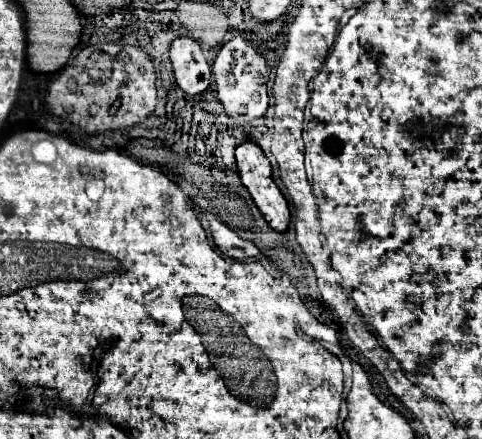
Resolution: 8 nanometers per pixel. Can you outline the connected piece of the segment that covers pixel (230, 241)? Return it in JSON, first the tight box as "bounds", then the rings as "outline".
{"bounds":[213,228,261,258],"outline":[[[219,228],[219,230],[213,230],[213,232],[215,232],[213,240],[215,240],[217,248],[227,256],[231,256],[231,258],[247,258],[247,256],[259,258],[261,256],[261,252],[255,244],[239,238],[231,228]]]}

